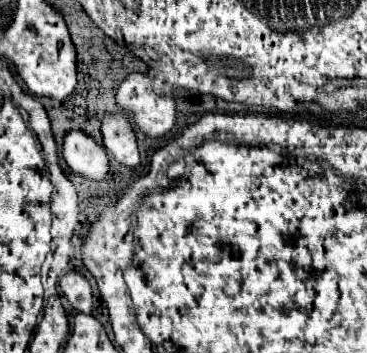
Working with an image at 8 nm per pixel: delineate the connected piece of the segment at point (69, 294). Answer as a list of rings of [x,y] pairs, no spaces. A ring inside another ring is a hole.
[[[71,271],[59,281],[59,285],[61,285],[65,299],[71,303],[75,311],[91,313],[91,285],[87,283],[85,277]]]

